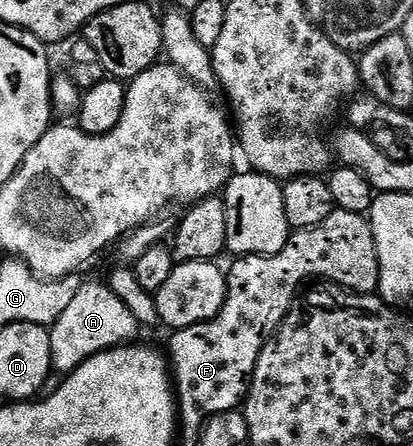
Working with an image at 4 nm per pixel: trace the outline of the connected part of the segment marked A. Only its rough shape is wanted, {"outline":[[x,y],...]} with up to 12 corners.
{"outline":[[80,283],[50,325],[51,367],[70,374],[141,325],[106,283]]}

